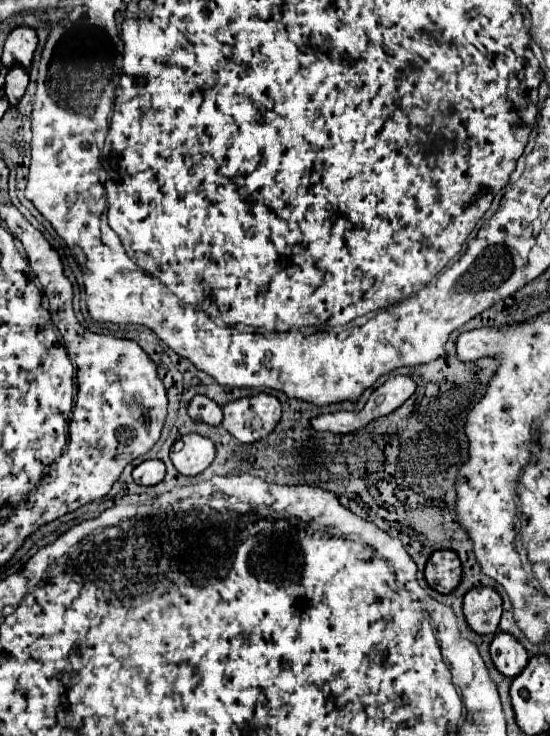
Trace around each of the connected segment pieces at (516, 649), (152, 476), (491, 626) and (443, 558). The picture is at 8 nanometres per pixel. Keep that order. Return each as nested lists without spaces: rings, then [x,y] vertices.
[[[496,632],[492,646],[490,646],[490,656],[498,672],[502,672],[508,678],[518,676],[524,666],[528,664],[528,654],[524,646],[510,634]]]
[[[144,460],[142,464],[138,464],[132,470],[134,482],[142,484],[142,486],[154,486],[154,484],[162,482],[164,474],[166,474],[166,468],[164,468],[162,460]]]
[[[472,588],[464,596],[464,618],[468,626],[484,636],[494,634],[500,624],[502,614],[502,598],[492,588]]]
[[[440,550],[430,556],[426,562],[426,582],[432,590],[440,594],[450,594],[458,588],[462,576],[460,560],[450,550]]]

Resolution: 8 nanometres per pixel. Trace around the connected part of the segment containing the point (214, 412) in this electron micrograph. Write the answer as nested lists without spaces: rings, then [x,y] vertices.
[[[194,396],[188,404],[188,414],[192,420],[218,426],[222,422],[222,408],[208,396]]]

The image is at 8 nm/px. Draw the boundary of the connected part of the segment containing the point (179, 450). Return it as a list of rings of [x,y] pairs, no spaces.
[[[186,434],[170,450],[172,464],[184,476],[196,476],[214,460],[214,444],[200,434]]]

